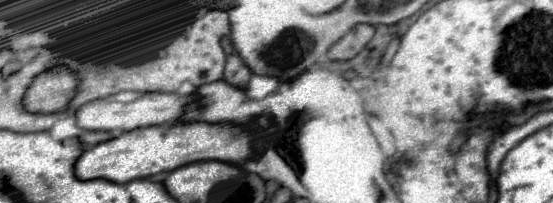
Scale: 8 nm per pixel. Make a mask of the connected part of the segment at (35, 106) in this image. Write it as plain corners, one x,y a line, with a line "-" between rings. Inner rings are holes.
66,68
46,70
28,88
24,106
28,112
56,112
64,110
76,92
78,78

